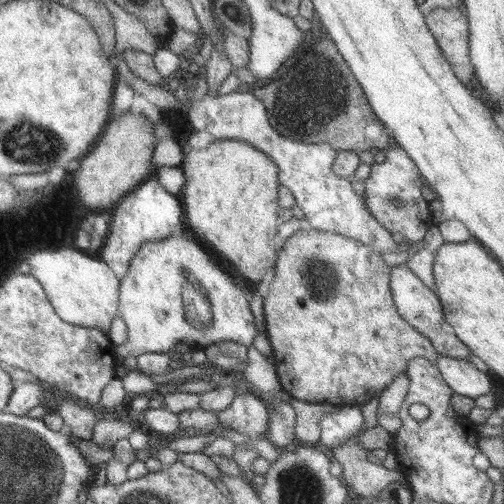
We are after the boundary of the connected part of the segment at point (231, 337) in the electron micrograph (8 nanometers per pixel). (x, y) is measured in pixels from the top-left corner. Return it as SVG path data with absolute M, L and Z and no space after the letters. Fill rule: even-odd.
M181 214L183 220L180 219L180 224L176 226L176 232L174 234L170 234L170 236L166 237L166 239L162 239L161 241L150 241L145 242L140 245L140 249L132 261L130 261L130 265L128 265L128 272L124 275L124 279L119 281L119 291L118 291L118 317L120 317L128 326L128 342L123 346L117 348L115 354L118 357L121 357L123 360L129 356L135 356L137 358L138 355L145 354L145 352L164 352L164 353L173 353L174 345L176 343L186 343L194 342L194 344L198 344L198 346L202 346L204 348L211 346L212 344L218 344L222 342L236 342L237 344L242 344L247 348L253 346L253 341L256 338L258 333L258 328L256 326L256 321L254 321L254 313L252 313L252 309L250 309L250 303L248 303L248 292L253 289L252 284L248 284L248 282L236 280L230 272L226 272L222 266L220 266L220 262L218 262L218 258L216 256L212 256L212 254L208 254L207 248L204 248L202 244L200 244L200 240L196 240L193 237L190 237L190 232L183 232L183 228L186 228L186 217L184 214Z

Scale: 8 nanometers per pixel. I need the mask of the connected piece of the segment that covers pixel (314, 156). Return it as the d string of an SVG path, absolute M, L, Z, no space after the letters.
M243 89L224 96L206 93L202 99L192 98L184 106L194 131L206 132L215 140L246 142L270 156L278 165L278 181L294 195L307 227L358 240L378 254L400 251L393 234L372 217L361 196L352 189L350 179L334 174L332 163L338 150L328 144L305 144L280 136L268 122L264 103L253 92Z

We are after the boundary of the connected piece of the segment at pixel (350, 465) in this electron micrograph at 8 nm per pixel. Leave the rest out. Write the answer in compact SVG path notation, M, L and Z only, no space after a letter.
M360 430L358 434L354 434L348 442L344 442L342 446L336 446L336 448L330 448L329 450L325 449L330 456L332 457L332 460L337 460L340 462L340 465L342 465L342 476L341 479L344 482L345 485L350 486L356 494L359 494L360 497L366 497L366 496L375 496L377 497L382 490L386 489L392 482L400 481L401 480L401 474L403 473L403 470L389 470L388 468L385 468L383 465L373 464L373 462L370 462L367 458L366 451L364 448L360 445L360 435L364 433L364 430Z

